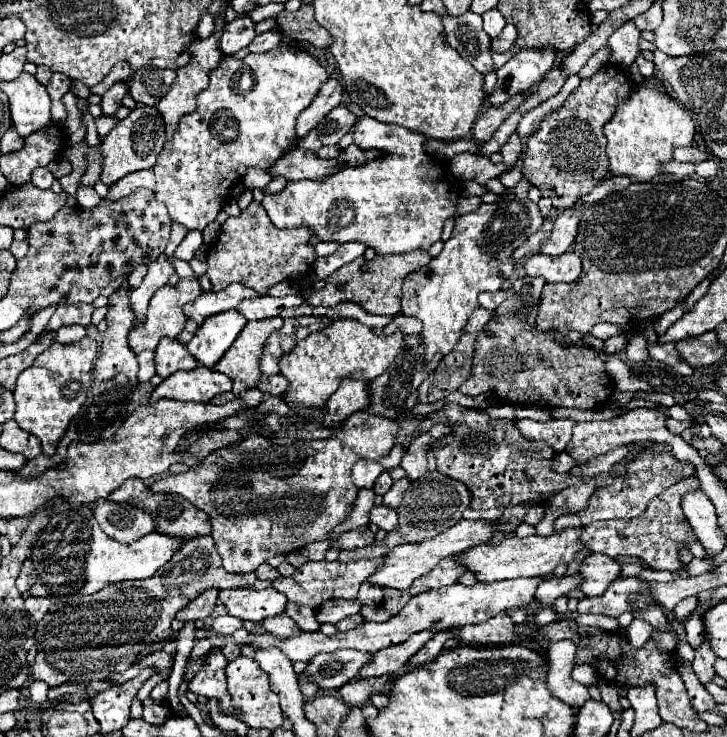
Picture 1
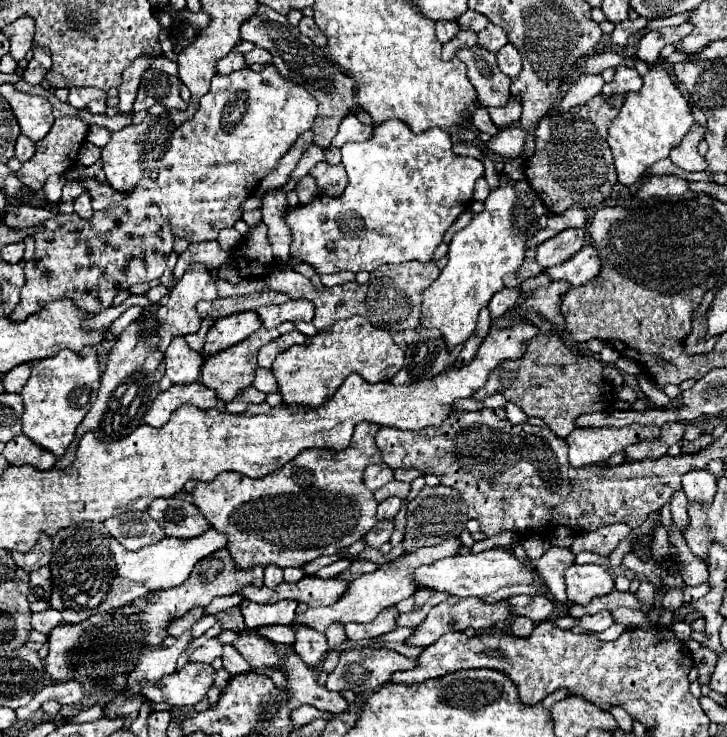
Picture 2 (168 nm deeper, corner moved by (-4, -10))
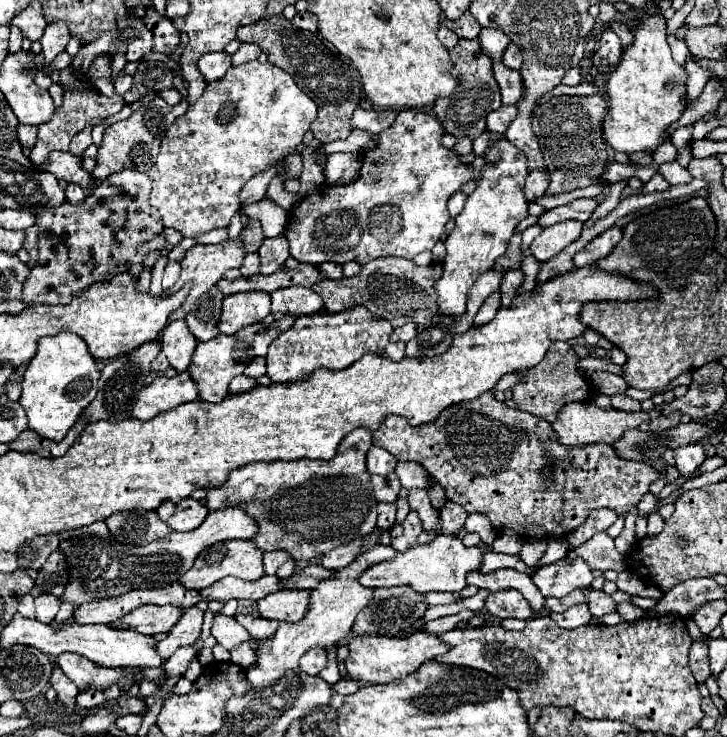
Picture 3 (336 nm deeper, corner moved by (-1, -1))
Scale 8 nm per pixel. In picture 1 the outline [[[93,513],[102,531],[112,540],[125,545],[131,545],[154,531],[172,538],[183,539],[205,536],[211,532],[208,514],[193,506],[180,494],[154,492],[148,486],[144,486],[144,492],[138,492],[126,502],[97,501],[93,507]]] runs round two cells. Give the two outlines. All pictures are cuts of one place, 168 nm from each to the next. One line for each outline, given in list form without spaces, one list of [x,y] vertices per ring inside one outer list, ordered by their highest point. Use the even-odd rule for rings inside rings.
[[[144,486],[144,492],[128,498],[126,503],[147,511],[155,522],[155,531],[165,536],[191,539],[211,532],[208,514],[193,506],[180,494],[154,492],[150,487]]]
[[[97,501],[93,513],[102,531],[121,544],[131,545],[155,531],[152,516],[142,507],[133,504]]]

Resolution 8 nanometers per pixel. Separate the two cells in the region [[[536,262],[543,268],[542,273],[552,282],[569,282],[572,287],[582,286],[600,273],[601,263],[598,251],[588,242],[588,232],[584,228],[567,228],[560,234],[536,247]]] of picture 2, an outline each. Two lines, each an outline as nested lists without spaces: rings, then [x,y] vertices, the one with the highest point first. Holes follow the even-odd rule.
[[[567,228],[560,234],[536,247],[536,262],[541,268],[564,264],[575,256],[588,242],[588,232],[584,228]]]
[[[588,243],[564,264],[543,269],[552,282],[569,282],[572,287],[582,286],[600,273],[601,263],[596,248]]]

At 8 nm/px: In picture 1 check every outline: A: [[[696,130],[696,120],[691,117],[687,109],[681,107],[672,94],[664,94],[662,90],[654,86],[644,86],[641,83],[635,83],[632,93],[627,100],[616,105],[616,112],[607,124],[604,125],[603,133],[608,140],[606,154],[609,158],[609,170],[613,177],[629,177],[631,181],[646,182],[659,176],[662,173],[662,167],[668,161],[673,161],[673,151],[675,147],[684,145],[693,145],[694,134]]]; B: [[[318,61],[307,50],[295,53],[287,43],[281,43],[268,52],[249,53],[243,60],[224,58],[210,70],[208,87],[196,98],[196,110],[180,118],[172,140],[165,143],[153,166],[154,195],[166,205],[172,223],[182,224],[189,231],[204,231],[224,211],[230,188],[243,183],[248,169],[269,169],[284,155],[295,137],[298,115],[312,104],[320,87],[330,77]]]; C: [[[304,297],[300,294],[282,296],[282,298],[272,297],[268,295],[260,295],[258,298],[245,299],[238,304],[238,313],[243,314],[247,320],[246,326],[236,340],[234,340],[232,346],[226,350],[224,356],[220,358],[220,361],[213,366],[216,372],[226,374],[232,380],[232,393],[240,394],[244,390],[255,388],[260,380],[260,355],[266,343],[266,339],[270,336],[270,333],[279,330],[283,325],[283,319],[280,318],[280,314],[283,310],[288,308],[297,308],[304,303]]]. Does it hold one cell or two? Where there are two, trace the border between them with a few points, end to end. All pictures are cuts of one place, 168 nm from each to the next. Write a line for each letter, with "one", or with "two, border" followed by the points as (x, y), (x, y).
A: one
B: one
C: two, border (278, 317), (265, 317), (247, 321)

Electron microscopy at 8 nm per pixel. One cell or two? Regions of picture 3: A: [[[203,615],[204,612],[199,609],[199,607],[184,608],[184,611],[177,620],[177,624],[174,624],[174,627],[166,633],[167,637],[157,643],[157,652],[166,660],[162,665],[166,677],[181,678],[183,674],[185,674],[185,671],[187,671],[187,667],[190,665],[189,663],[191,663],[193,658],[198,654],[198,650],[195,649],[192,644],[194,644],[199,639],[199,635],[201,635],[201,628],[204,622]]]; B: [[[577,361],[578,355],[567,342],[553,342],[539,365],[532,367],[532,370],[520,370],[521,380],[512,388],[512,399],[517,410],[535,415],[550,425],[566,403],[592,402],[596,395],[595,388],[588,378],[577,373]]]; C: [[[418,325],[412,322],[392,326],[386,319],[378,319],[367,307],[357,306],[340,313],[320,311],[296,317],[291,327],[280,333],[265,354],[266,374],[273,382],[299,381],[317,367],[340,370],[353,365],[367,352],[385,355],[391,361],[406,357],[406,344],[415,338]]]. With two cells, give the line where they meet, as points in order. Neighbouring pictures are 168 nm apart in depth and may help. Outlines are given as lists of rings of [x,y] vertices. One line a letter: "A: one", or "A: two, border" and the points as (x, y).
A: two, border (191, 646), (180, 646), (166, 660)
B: one
C: two, border (395, 327), (389, 338), (393, 341), (402, 341), (405, 344)

